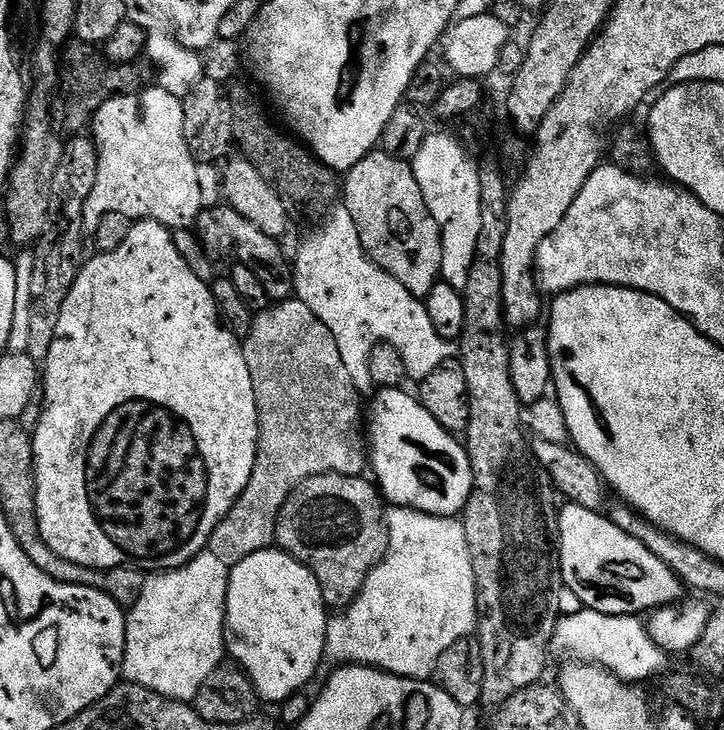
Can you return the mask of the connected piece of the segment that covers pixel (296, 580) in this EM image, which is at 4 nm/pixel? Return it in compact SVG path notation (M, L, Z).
M269 546L261 550L261 552L255 552L250 554L250 558L242 558L242 562L231 565L228 573L228 597L226 598L226 618L224 619L224 643L225 649L229 654L229 657L251 678L252 684L255 686L257 695L263 701L274 702L274 704L283 703L293 693L299 692L306 688L306 684L313 678L314 674L318 670L318 666L325 657L325 636L328 633L328 621L330 614L328 611L328 605L325 602L324 591L322 586L318 582L318 578L314 578L314 574L306 566L302 566L302 562L298 562L290 554L280 551L275 546Z

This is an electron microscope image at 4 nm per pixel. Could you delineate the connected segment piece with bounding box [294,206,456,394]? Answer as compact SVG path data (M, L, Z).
M336 206L328 214L324 225L305 238L296 260L294 256L295 299L310 306L310 310L314 310L314 314L323 322L326 330L330 330L334 342L338 342L338 354L342 354L342 362L360 394L373 391L374 385L368 370L368 359L372 347L379 342L389 343L397 349L405 364L407 379L421 380L429 377L438 366L455 355L455 347L436 332L421 299L410 295L406 286L402 286L402 282L386 274L386 270L373 264L371 258L365 254L362 242L356 233L354 218L350 218L348 211L342 206Z

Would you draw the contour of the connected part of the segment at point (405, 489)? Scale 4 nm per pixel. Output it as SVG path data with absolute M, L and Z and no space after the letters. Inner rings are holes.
M379 389L369 410L367 407L366 445L371 473L389 505L455 519L463 513L476 486L468 449L405 390Z

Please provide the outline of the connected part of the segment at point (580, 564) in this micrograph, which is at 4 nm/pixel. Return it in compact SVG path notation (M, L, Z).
M565 503L559 509L558 547L563 587L567 591L569 588L589 612L640 616L681 599L680 579L663 562L654 558L638 538L630 538L630 534L618 530L614 522L582 506Z

